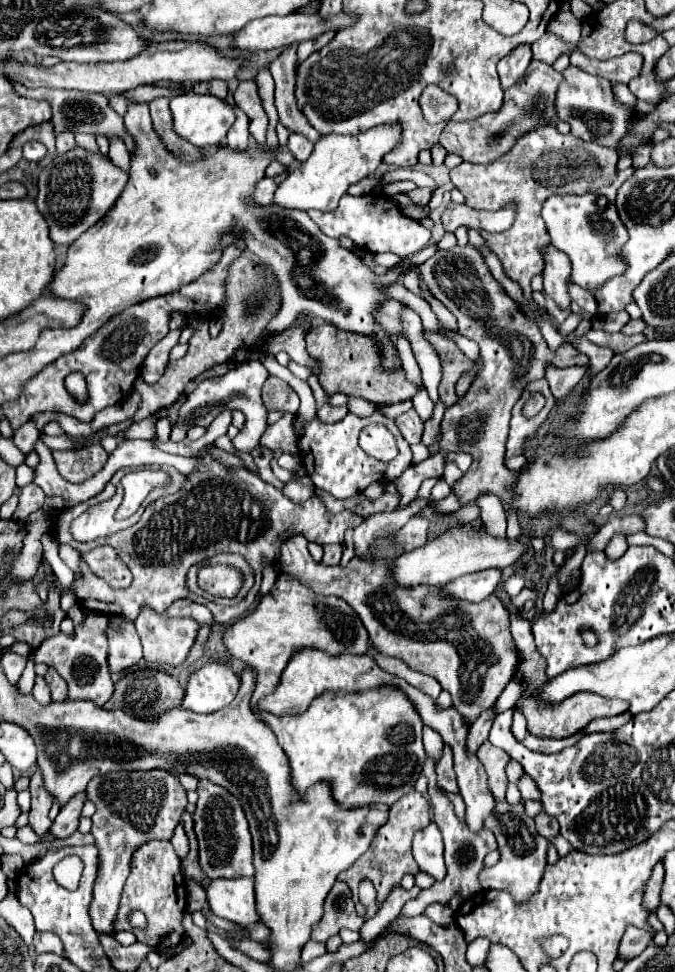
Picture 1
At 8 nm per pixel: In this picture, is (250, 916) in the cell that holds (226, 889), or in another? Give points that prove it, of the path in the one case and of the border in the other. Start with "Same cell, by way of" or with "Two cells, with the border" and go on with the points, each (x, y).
Same cell, by way of (238, 902)

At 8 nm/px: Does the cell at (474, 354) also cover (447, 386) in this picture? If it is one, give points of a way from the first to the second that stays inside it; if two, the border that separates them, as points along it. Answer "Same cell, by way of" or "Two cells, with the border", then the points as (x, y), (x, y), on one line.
Two cells, with the border (445, 332), (445, 335), (457, 344), (467, 358), (470, 358), (473, 362), (480, 363)

